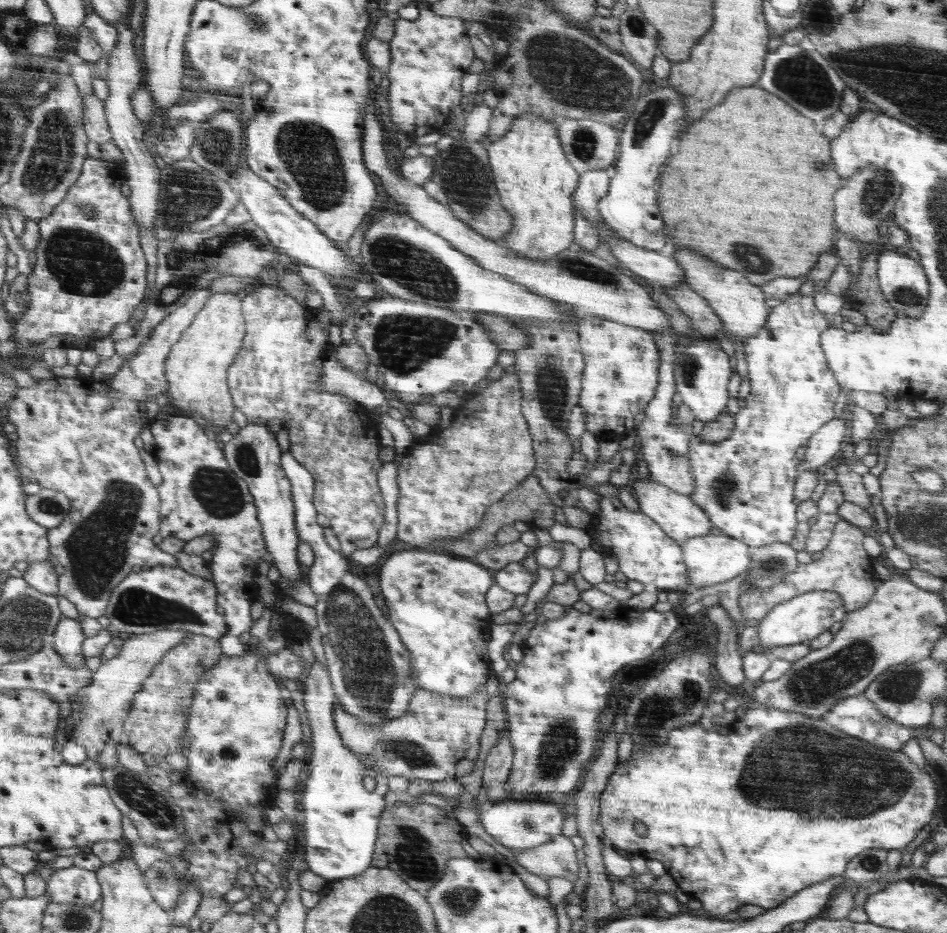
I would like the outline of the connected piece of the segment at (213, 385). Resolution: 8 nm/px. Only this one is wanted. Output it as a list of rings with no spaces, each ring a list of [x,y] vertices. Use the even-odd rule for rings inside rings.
[[[234,293],[212,296],[210,304],[198,313],[197,320],[185,333],[186,336],[182,336],[166,364],[173,404],[186,410],[191,417],[193,412],[200,412],[204,421],[212,423],[217,430],[234,423],[234,400],[228,384],[228,370],[232,368],[244,338],[244,318],[240,308],[234,308],[234,302],[236,306],[238,302],[242,304]]]

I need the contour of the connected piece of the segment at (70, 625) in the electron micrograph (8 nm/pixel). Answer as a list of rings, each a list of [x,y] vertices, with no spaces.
[[[64,617],[54,636],[54,646],[62,654],[62,658],[66,658],[68,666],[78,668],[82,664],[87,664],[84,648],[82,648],[86,634],[84,634],[80,621]]]

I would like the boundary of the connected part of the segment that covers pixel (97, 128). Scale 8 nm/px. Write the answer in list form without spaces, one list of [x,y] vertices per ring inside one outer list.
[[[96,94],[84,95],[86,100],[85,124],[89,137],[98,144],[112,142],[114,134],[110,129],[104,101]]]

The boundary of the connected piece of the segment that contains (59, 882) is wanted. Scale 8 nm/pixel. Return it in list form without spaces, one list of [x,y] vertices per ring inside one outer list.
[[[77,865],[55,871],[47,883],[46,892],[54,903],[100,905],[103,898],[98,874]]]

